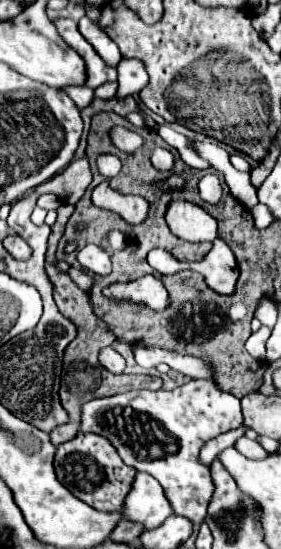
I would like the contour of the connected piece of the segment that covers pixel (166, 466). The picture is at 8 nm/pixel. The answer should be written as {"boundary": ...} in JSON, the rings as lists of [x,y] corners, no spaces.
{"boundary":[[[190,380],[188,384],[174,390],[164,390],[164,388],[130,390],[108,398],[96,398],[82,406],[82,420],[80,420],[80,432],[92,432],[104,436],[116,448],[126,466],[134,468],[136,472],[152,474],[164,488],[164,494],[174,514],[184,516],[194,524],[200,524],[204,520],[210,496],[214,492],[210,470],[198,464],[198,452],[204,446],[204,442],[240,426],[242,426],[240,400],[228,392],[222,392],[212,380]]]}

